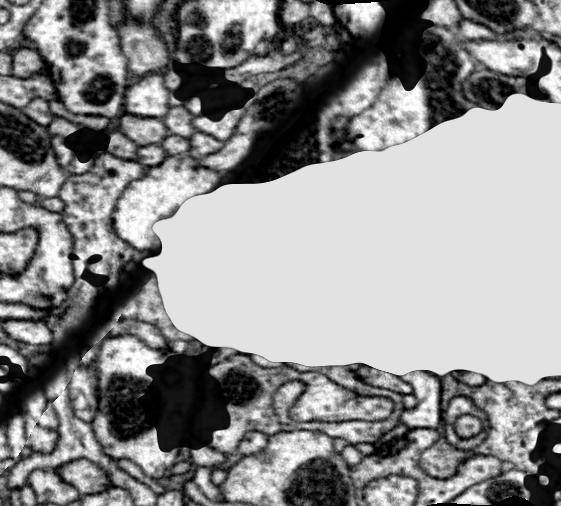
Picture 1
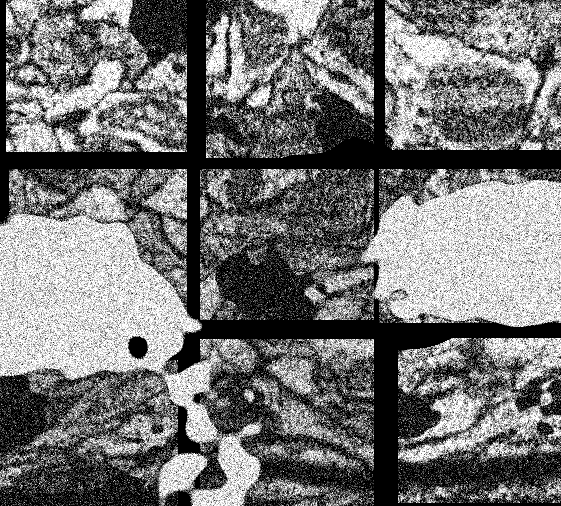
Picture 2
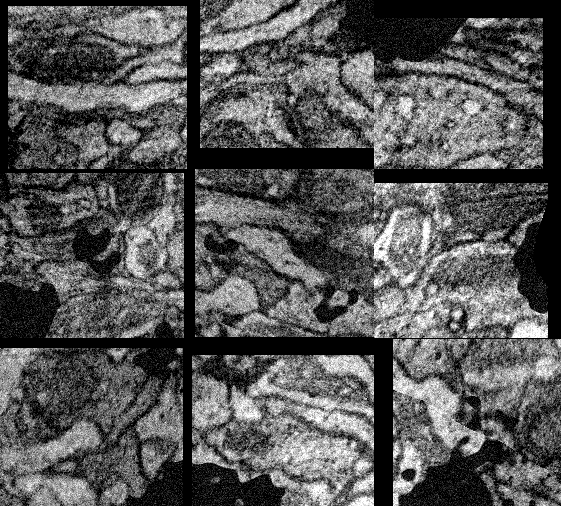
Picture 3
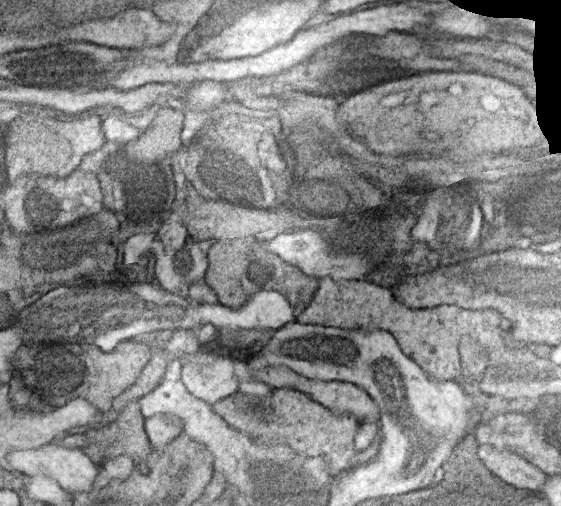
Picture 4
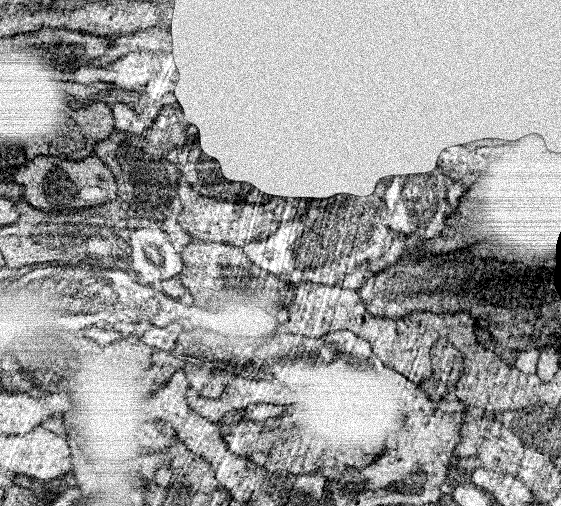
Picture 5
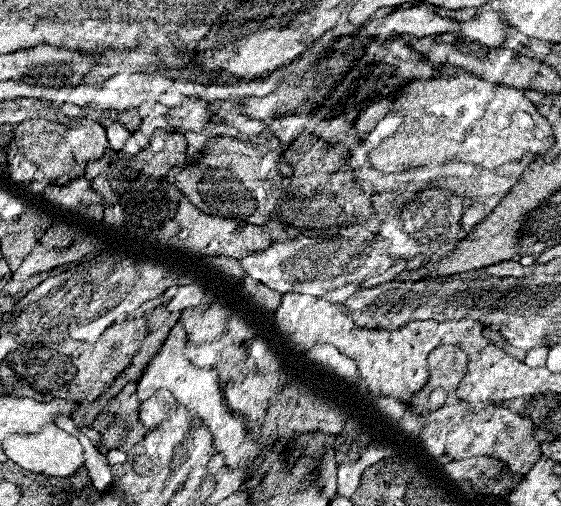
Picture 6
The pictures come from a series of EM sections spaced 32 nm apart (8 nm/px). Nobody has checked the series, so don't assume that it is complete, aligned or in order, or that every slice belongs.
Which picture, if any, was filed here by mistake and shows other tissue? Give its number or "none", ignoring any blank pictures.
1

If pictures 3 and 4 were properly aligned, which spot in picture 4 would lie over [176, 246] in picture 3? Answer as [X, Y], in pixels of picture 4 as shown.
[218, 258]

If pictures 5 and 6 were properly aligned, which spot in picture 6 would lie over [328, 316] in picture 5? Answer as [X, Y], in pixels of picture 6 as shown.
[312, 327]

